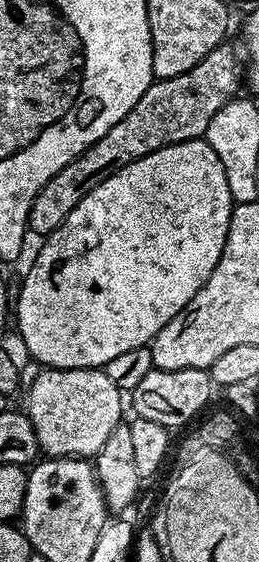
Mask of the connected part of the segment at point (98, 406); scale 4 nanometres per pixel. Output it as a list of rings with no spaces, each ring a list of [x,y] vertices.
[[[46,368],[39,371],[38,377],[28,385],[26,405],[24,411],[29,416],[36,432],[36,442],[39,449],[47,457],[77,456],[79,458],[93,458],[98,455],[100,446],[116,430],[118,424],[123,423],[122,400],[124,393],[108,378],[105,370],[97,368]]]

